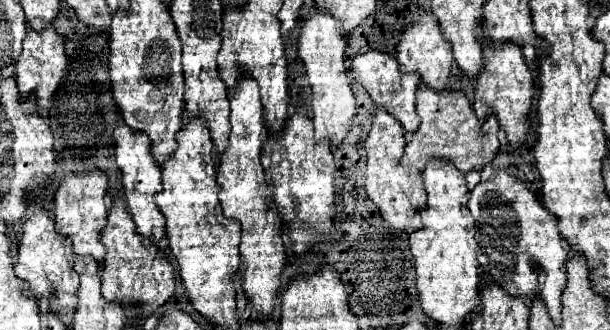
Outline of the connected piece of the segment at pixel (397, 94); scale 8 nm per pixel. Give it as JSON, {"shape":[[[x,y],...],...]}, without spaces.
{"shape":[[[368,50],[366,54],[360,54],[354,58],[354,70],[358,72],[360,84],[366,88],[366,92],[372,96],[376,106],[386,108],[404,128],[404,132],[412,134],[420,126],[420,118],[416,114],[416,86],[420,84],[418,76],[400,72],[400,64],[396,64],[396,58],[382,50]]]}

